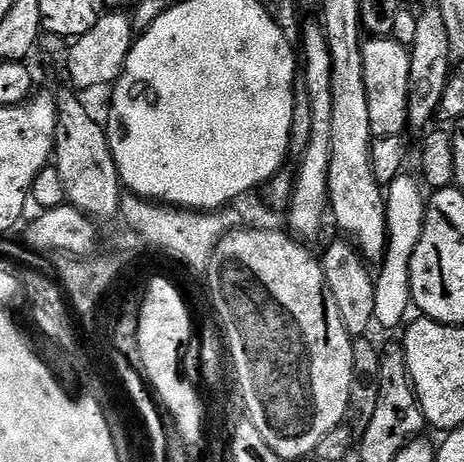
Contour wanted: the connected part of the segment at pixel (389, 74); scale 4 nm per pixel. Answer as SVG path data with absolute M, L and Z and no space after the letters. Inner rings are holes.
M394 38L368 39L363 45L363 65L365 66L365 94L369 98L369 126L372 137L403 136L409 128L407 95L409 94L411 54L408 45L400 44Z

